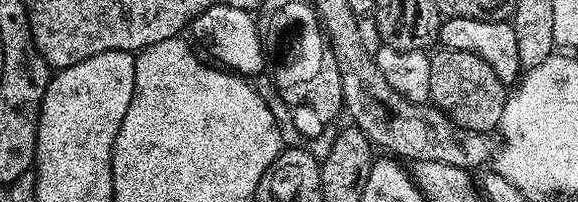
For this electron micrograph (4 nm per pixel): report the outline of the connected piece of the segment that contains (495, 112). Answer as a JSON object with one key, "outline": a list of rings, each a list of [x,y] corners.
{"outline":[[[441,48],[430,55],[431,90],[429,100],[457,124],[476,132],[492,133],[503,118],[507,85],[499,82],[495,70],[470,52]]]}

